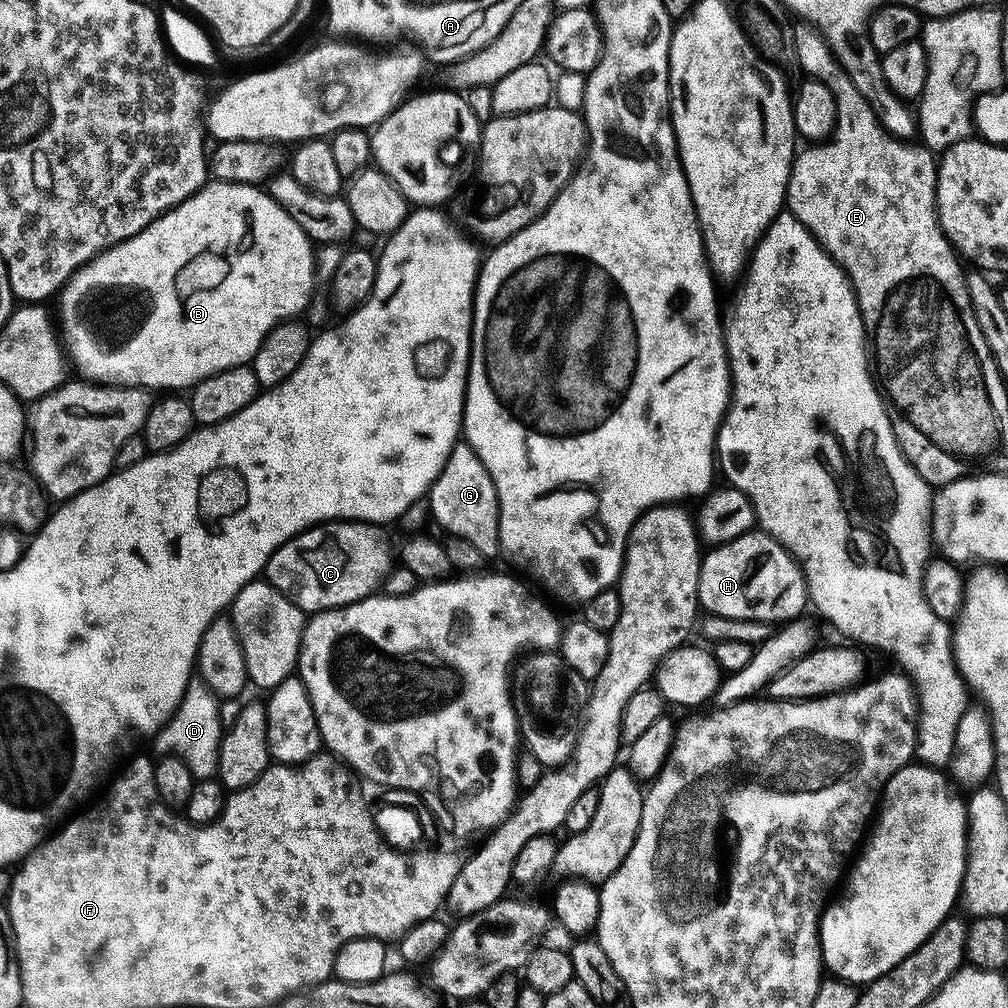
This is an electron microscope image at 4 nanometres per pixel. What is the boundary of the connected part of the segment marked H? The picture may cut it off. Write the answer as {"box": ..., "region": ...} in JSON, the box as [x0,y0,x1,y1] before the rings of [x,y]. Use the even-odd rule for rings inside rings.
{"box":[698,530,810,622],"region":[[[753,530],[745,534],[745,536],[739,536],[734,538],[730,542],[725,544],[715,545],[711,550],[705,551],[703,553],[701,562],[700,562],[700,581],[698,582],[698,604],[701,609],[704,608],[707,611],[707,615],[711,616],[721,616],[724,619],[736,619],[736,620],[758,620],[758,621],[767,621],[767,622],[777,622],[776,620],[782,620],[780,622],[792,622],[797,619],[796,616],[800,611],[803,610],[804,604],[809,603],[810,597],[808,595],[808,586],[804,582],[804,573],[797,561],[794,559],[791,552],[784,547],[783,544],[780,544],[776,541],[773,536],[769,536],[767,532],[763,530]]]}

